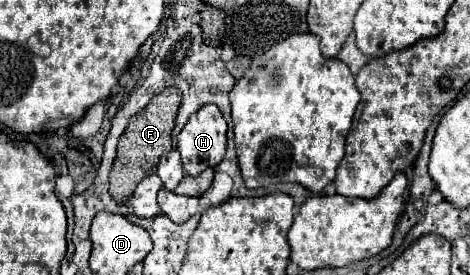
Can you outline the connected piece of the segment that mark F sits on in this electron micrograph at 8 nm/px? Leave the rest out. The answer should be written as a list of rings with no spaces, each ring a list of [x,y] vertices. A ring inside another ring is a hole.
[[[169,86],[159,96],[153,96],[151,104],[147,104],[147,108],[143,108],[141,112],[137,112],[129,120],[129,126],[125,128],[123,136],[119,138],[117,158],[115,158],[113,170],[109,174],[109,180],[111,180],[109,192],[111,192],[115,202],[125,204],[131,198],[131,194],[135,192],[135,186],[147,174],[155,174],[159,158],[173,148],[171,146],[171,132],[173,132],[173,126],[175,126],[175,116],[177,116],[179,104],[181,104],[179,88]]]

